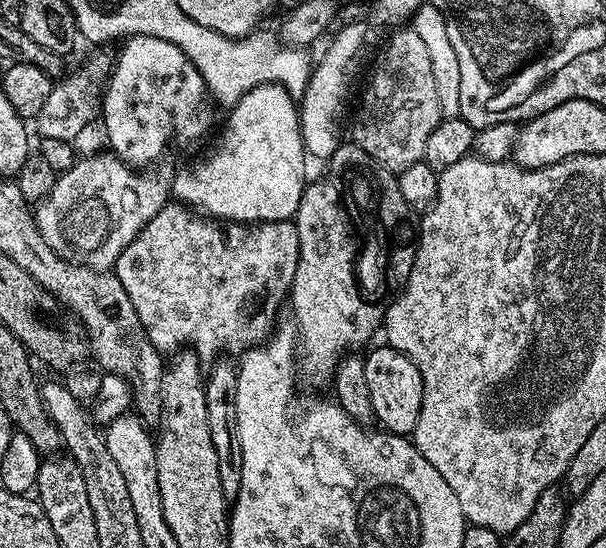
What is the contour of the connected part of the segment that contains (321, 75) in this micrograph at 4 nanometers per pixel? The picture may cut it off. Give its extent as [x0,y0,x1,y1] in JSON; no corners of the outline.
[299,22,375,160]

